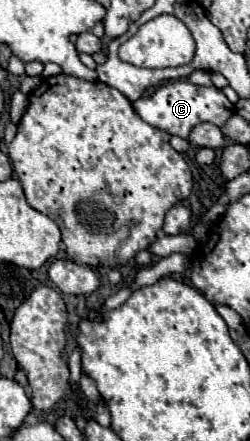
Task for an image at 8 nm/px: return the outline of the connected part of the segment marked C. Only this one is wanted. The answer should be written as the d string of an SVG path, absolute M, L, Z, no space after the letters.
M170 81L170 83L162 85L162 87L158 87L154 95L142 97L142 99L134 101L132 105L134 105L136 113L146 123L150 123L152 127L160 127L162 131L168 131L168 133L184 137L184 139L188 139L190 131L198 123L208 121L208 123L214 123L214 125L222 127L226 123L226 119L234 115L234 105L226 99L222 89L198 87L198 85L188 83L188 81Z

